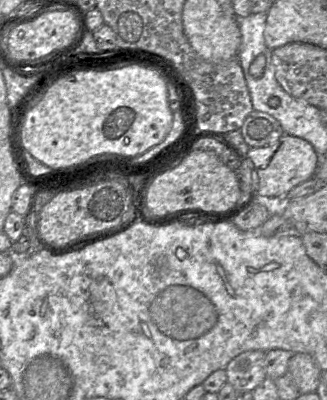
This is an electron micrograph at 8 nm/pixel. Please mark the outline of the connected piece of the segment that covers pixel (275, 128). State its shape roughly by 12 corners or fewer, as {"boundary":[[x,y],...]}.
{"boundary":[[255,110],[240,130],[250,148],[284,134],[274,117]]}

